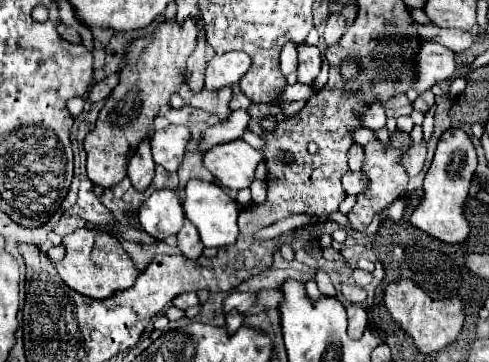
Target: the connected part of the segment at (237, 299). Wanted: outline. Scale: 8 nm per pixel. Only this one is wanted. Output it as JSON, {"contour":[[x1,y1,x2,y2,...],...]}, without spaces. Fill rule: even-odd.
{"contour":[[231,292,225,300,223,300,223,312,231,312,237,310,241,314,245,314,251,306,255,304,255,292]]}

